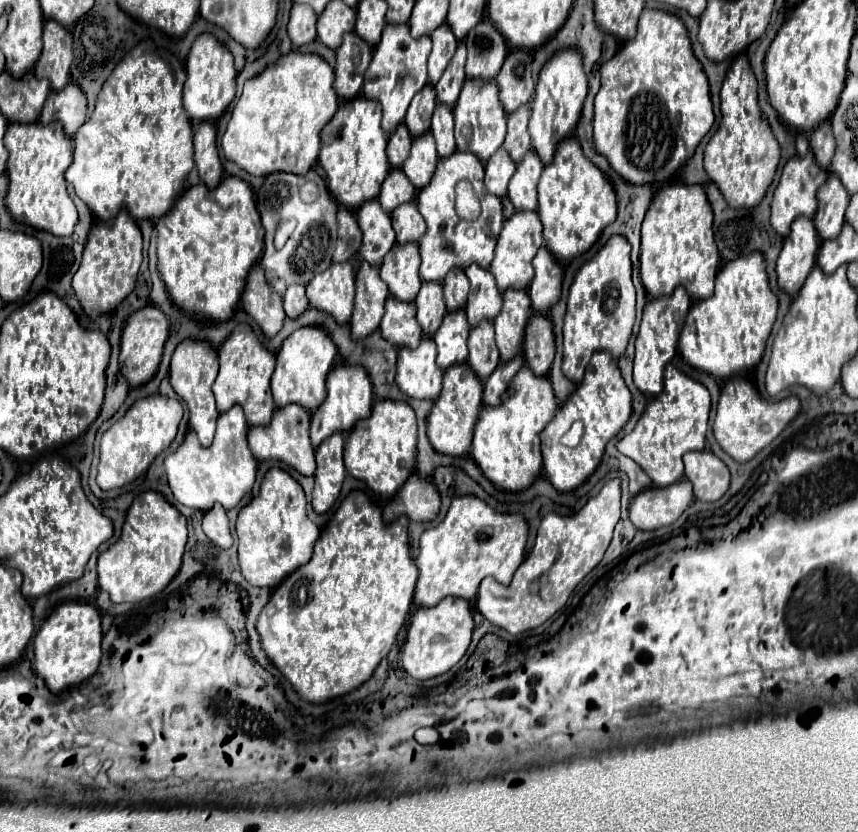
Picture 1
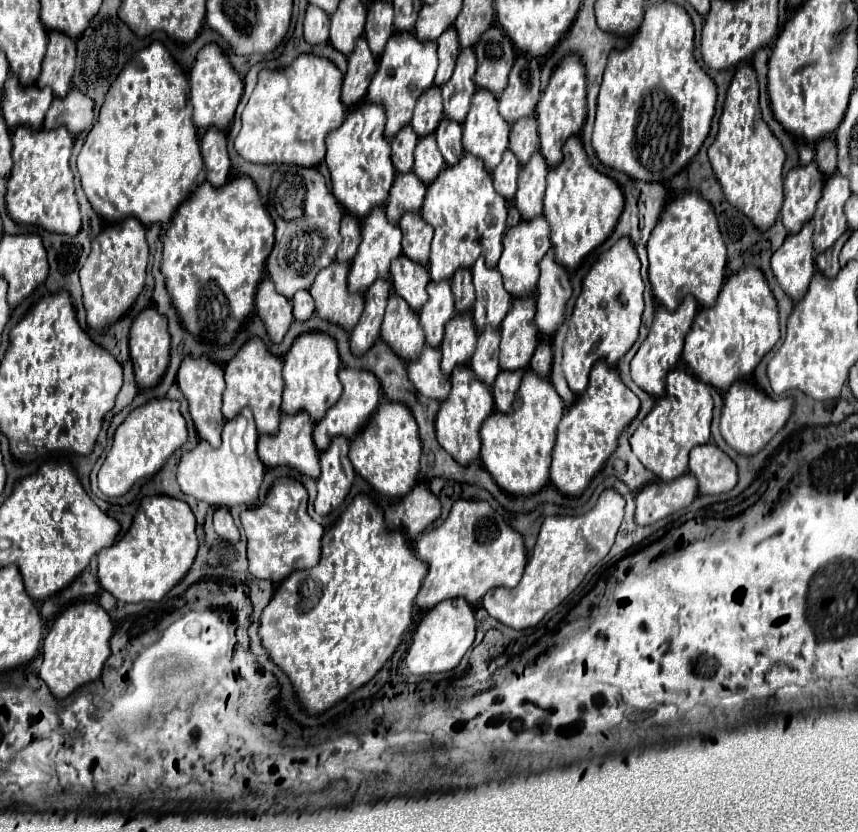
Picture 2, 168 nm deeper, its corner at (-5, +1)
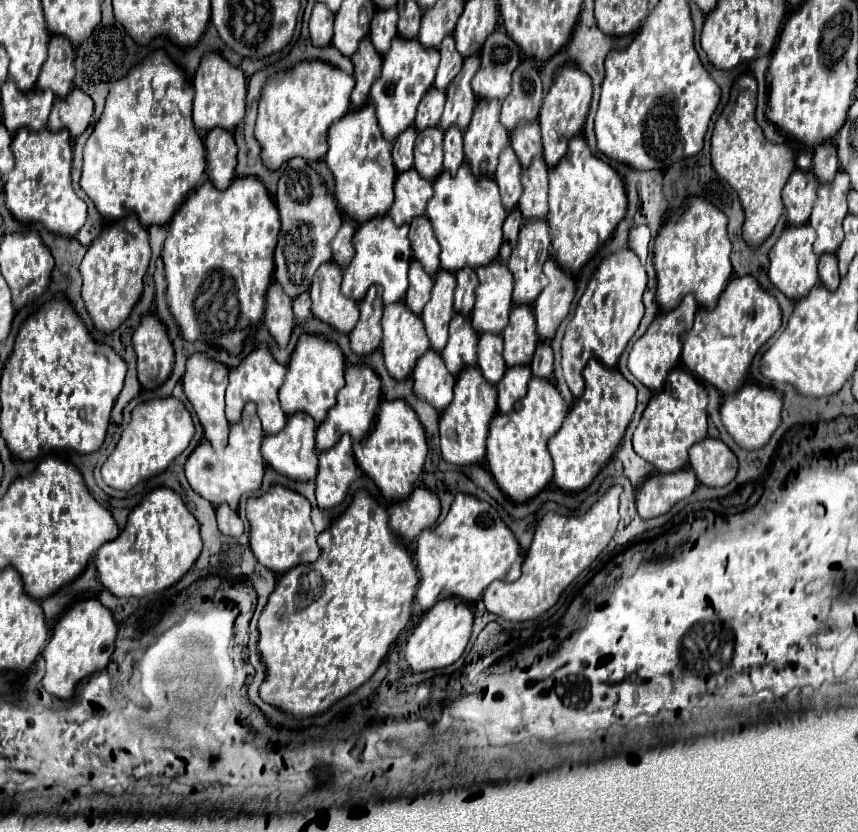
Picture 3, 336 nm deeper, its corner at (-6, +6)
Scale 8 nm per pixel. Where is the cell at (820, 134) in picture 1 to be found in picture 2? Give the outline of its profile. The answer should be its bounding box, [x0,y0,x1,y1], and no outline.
[815,138,837,176]

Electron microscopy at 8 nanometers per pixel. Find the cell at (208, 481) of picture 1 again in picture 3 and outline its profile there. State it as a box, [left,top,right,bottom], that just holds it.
[184,403,264,509]

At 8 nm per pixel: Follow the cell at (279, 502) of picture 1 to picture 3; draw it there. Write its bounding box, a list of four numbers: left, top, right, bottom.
[246,485,320,573]

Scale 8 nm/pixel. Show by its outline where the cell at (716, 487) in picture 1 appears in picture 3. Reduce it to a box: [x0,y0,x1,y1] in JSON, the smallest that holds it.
[690,437,738,487]

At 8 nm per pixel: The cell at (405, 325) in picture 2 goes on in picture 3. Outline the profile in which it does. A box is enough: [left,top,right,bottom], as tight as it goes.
[382,301,430,379]

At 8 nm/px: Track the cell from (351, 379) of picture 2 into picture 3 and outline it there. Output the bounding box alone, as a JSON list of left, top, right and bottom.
[316,365,382,451]

